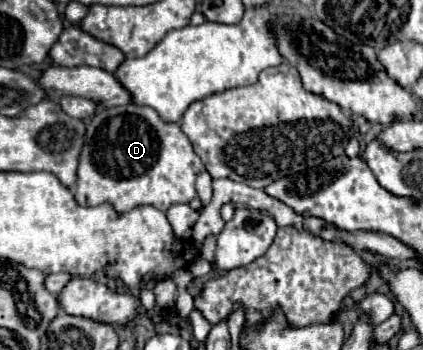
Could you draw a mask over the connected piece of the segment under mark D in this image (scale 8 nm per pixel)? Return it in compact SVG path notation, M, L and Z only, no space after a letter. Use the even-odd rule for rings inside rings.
M142 105L100 109L86 129L74 197L82 207L110 203L118 215L124 215L142 205L152 205L166 213L172 205L190 203L196 197L196 177L204 171L204 163L194 153L192 143L188 141L180 123L166 123L154 109Z

